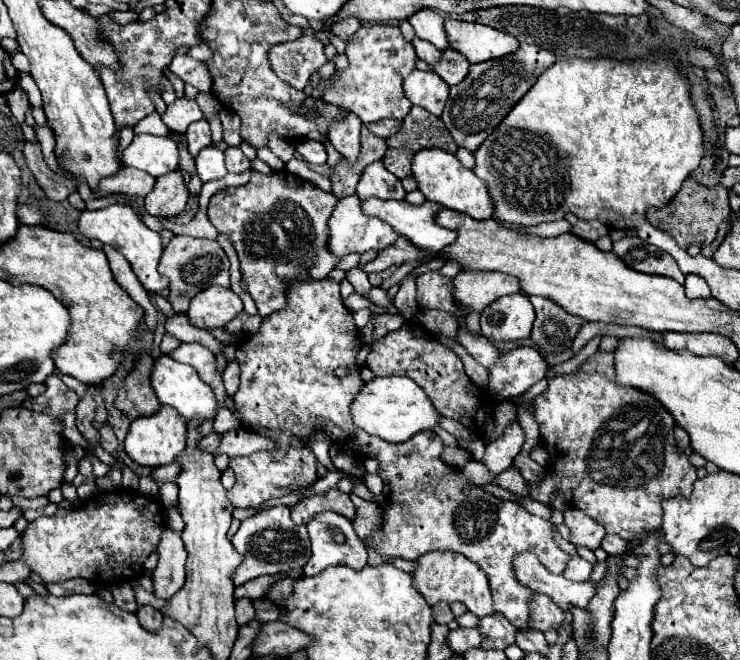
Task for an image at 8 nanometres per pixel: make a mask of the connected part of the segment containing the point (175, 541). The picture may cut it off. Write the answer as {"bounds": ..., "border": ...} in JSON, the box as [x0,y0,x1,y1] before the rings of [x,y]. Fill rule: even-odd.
{"bounds":[152,529,186,599],"border":[[[166,529],[158,545],[158,565],[152,573],[154,595],[158,599],[170,599],[184,585],[186,551],[180,533]]]}

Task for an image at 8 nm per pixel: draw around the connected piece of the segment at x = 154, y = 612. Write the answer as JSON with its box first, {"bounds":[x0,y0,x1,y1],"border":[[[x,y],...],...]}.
{"bounds":[138,605,162,631],"border":[[[150,605],[146,607],[140,607],[138,609],[138,621],[142,627],[146,627],[148,631],[158,631],[162,627],[162,613]]]}

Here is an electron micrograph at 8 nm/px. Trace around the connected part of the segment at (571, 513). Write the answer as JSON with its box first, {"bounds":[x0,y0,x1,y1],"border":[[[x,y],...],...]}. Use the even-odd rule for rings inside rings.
{"bounds":[564,509,606,551],"border":[[[564,509],[564,523],[570,529],[570,543],[576,547],[588,547],[594,551],[600,547],[600,541],[606,535],[602,525],[594,523],[580,509]]]}

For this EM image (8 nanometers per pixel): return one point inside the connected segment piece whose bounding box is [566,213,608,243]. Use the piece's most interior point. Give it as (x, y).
(590, 230)

